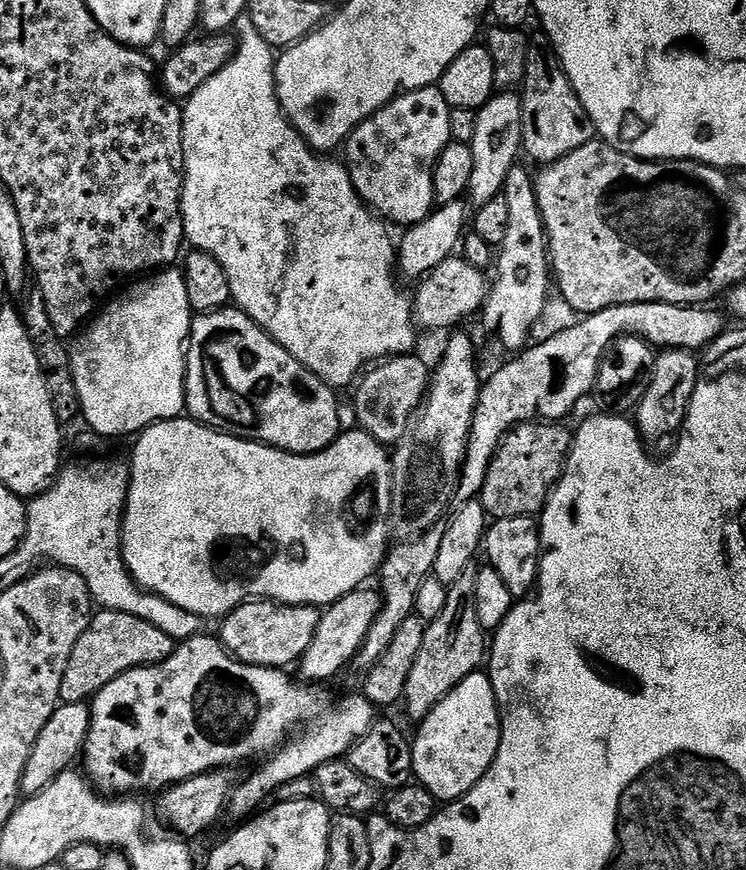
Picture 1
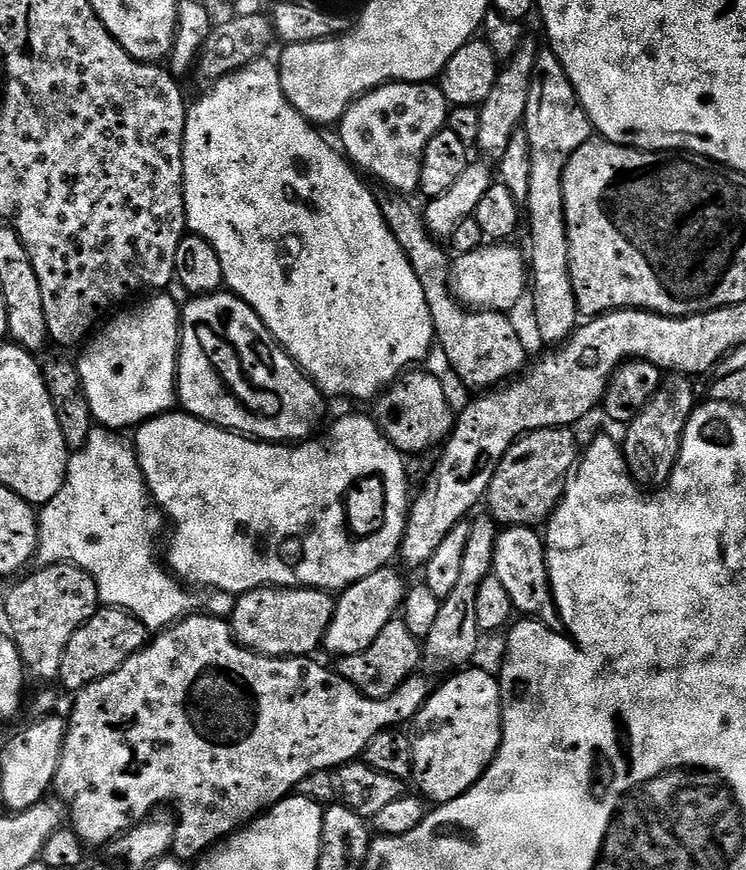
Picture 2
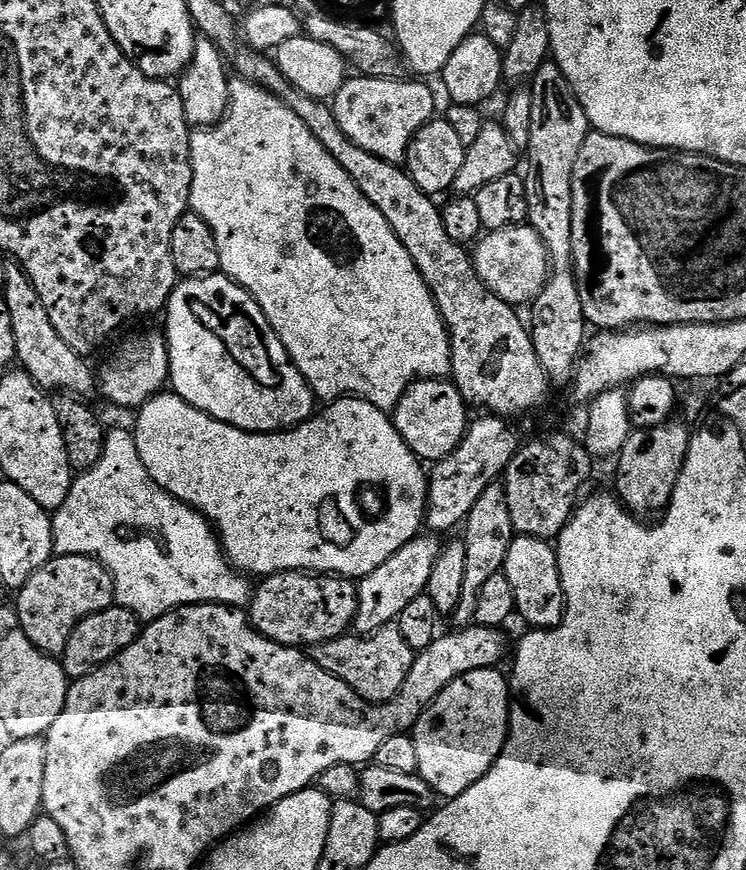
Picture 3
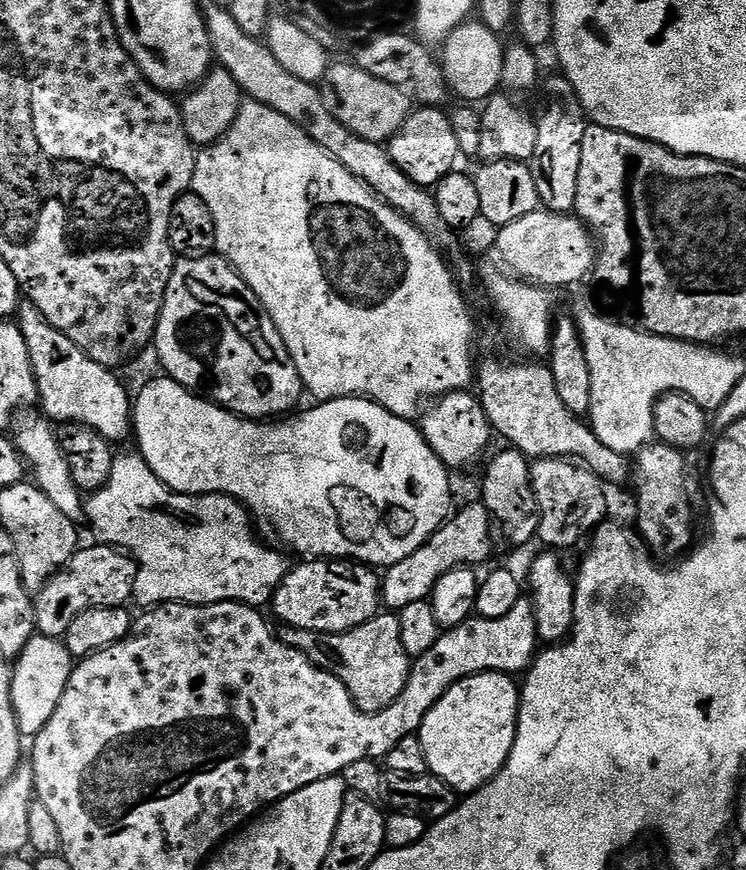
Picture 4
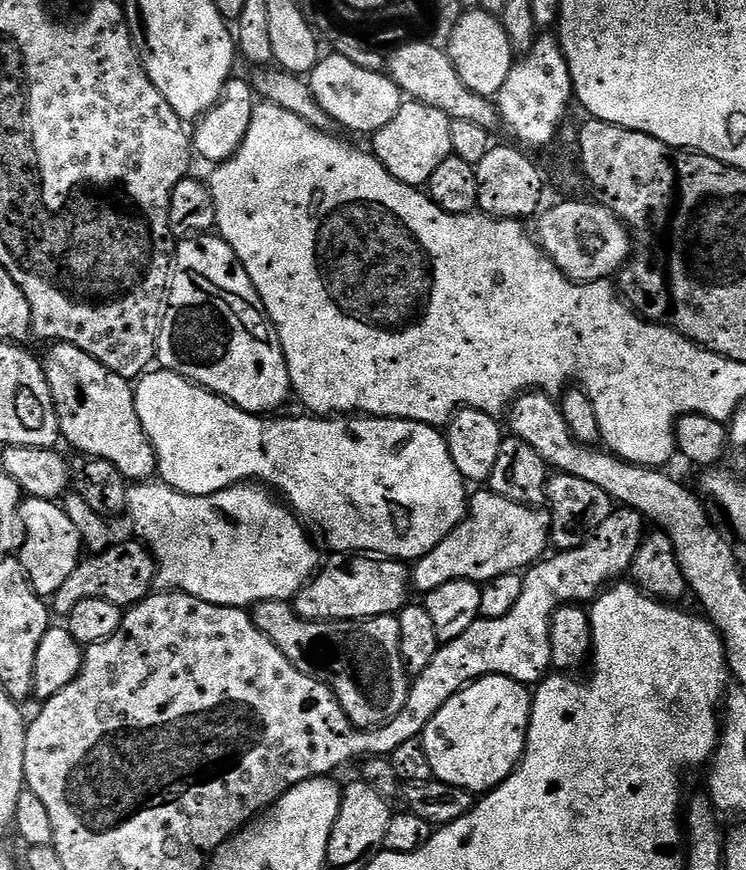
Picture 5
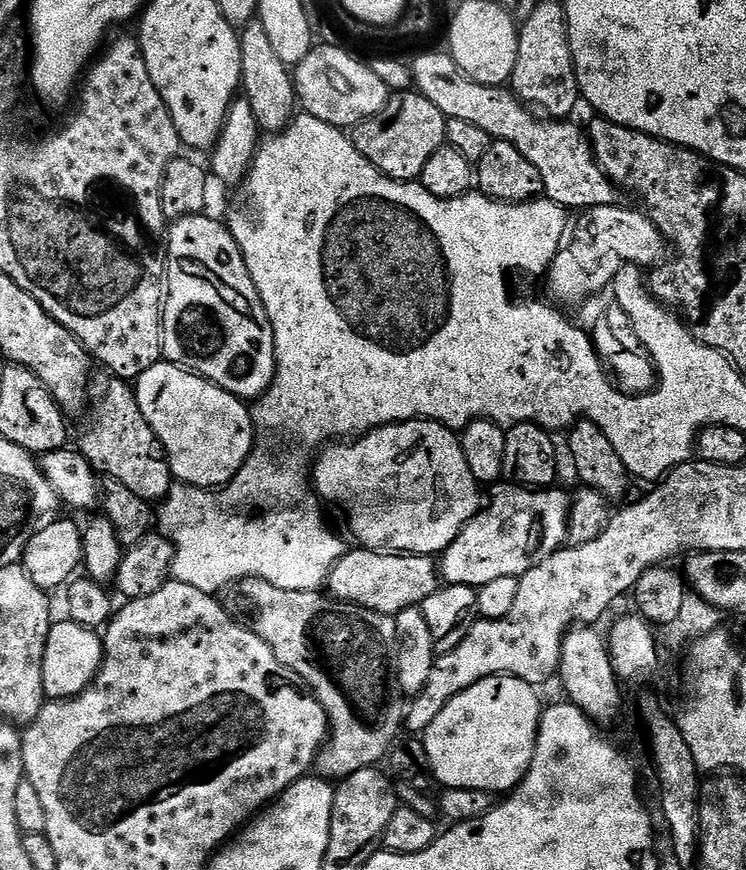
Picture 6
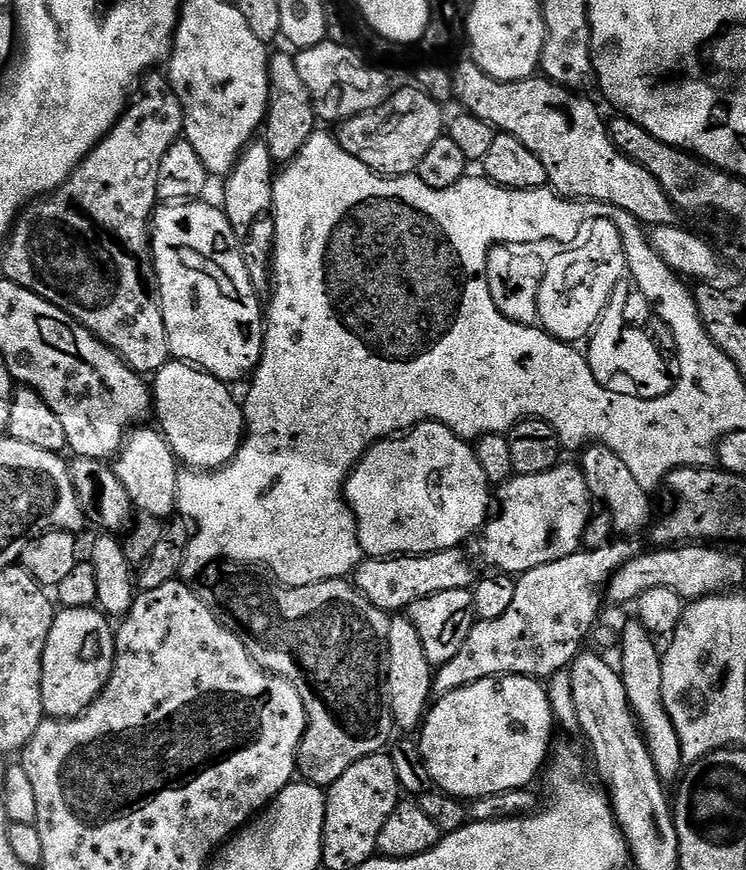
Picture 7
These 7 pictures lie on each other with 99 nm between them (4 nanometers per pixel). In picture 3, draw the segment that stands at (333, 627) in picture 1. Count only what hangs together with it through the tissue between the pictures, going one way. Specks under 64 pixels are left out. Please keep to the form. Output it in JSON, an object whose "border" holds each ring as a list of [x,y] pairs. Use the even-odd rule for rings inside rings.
{"border":[[[421,534],[415,536],[398,554],[386,558],[378,570],[374,570],[369,576],[359,581],[356,600],[358,610],[354,628],[361,636],[371,636],[382,626],[399,621],[402,610],[414,598],[425,595],[430,582],[430,570],[434,570],[434,562],[438,562],[442,551],[441,537],[436,534]]]}

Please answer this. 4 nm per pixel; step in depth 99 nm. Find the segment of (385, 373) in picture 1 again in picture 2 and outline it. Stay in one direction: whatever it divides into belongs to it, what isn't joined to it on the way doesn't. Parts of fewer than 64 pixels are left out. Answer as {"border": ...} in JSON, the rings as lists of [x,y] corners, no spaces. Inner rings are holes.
{"border":[[[408,370],[397,379],[396,383],[389,384],[380,393],[375,401],[374,419],[382,430],[384,437],[396,449],[405,454],[424,452],[427,448],[443,445],[452,433],[454,423],[454,408],[448,401],[448,392],[444,384],[436,376],[428,372]]]}

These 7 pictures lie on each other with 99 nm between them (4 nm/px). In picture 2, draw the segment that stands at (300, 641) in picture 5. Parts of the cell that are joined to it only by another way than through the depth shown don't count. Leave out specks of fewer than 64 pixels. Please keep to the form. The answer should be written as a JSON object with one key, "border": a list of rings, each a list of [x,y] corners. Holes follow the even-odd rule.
{"border":[[[397,618],[387,624],[373,644],[362,650],[362,654],[343,657],[339,661],[338,671],[340,676],[346,678],[346,682],[354,685],[363,696],[369,696],[371,700],[385,700],[390,694],[394,694],[394,690],[398,690],[398,686],[402,686],[402,682],[406,682],[406,678],[414,675],[419,669],[416,667],[420,660],[422,661],[421,641],[402,618]]]}

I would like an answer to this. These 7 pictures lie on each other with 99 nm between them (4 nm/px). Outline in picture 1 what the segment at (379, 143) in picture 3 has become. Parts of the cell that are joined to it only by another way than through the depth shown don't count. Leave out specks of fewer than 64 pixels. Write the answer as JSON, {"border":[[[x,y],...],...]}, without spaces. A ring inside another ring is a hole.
{"border":[[[433,86],[430,88],[419,88],[413,92],[401,92],[400,95],[394,97],[389,104],[382,106],[377,112],[370,114],[370,118],[363,120],[363,122],[351,132],[346,143],[343,145],[342,153],[344,152],[345,156],[343,159],[346,161],[346,167],[357,196],[372,209],[375,215],[383,218],[389,225],[400,224],[399,226],[411,226],[422,222],[433,212],[434,205],[436,204],[436,195],[434,194],[436,159],[440,157],[442,150],[446,150],[448,144],[453,143],[452,135],[450,134],[450,114],[452,113],[452,109],[453,108],[446,102],[446,98],[440,92],[439,87]]]}

